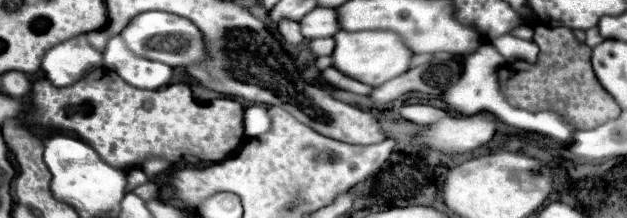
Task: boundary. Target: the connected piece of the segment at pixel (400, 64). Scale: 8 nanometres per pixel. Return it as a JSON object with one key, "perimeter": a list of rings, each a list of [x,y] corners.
{"perimeter":[[[360,30],[360,32],[338,32],[334,36],[336,48],[332,54],[334,68],[344,72],[350,78],[356,78],[368,86],[382,86],[390,78],[396,78],[398,74],[404,74],[410,68],[412,52],[402,42],[400,34],[394,34],[392,30]]]}

